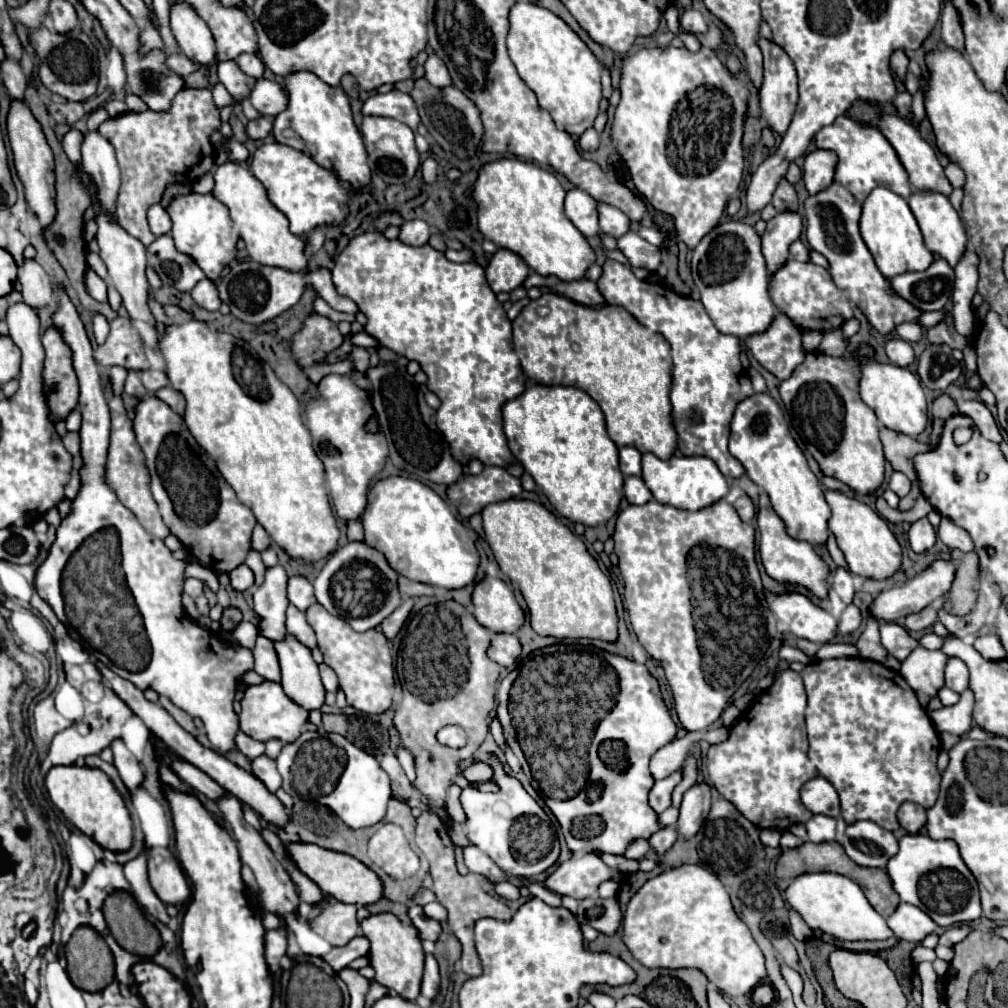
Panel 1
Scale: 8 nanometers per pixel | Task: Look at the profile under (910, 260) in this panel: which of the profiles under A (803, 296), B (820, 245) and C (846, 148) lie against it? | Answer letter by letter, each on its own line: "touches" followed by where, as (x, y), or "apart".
A: apart
B: touches (867, 245)
C: touches (887, 189)

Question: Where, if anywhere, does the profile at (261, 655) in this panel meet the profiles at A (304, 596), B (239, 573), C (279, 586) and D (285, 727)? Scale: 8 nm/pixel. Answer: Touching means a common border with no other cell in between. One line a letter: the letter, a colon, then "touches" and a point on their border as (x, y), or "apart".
A: apart
B: apart
C: touches (265, 636)
D: touches (272, 681)

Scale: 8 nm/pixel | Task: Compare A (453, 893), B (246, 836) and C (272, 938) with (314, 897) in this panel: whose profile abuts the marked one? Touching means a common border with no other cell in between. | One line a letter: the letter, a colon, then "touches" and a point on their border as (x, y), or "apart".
A: apart
B: touches (293, 882)
C: apart

